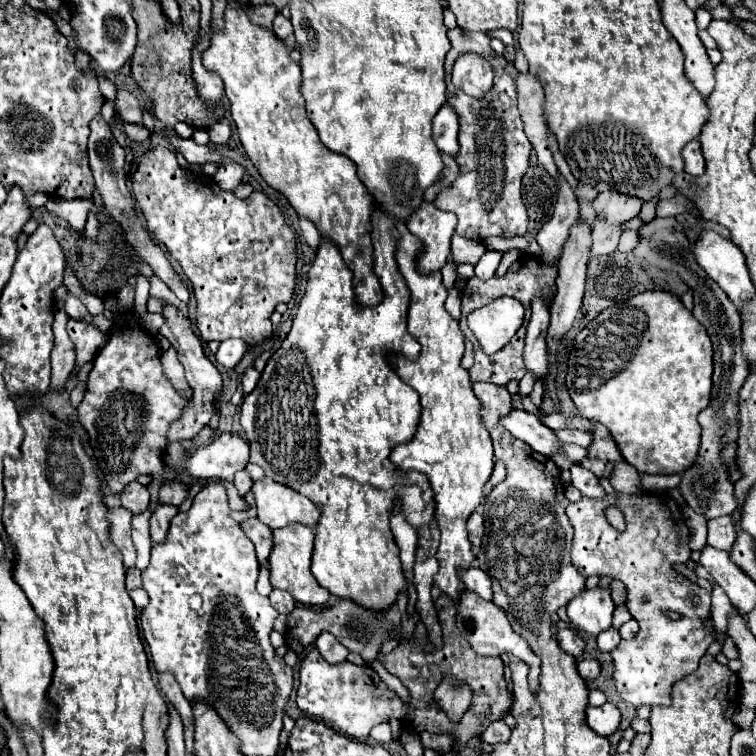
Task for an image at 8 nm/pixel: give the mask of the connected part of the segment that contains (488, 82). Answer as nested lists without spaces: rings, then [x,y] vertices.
[[[463,52],[453,66],[453,84],[469,96],[481,98],[493,86],[493,68],[487,60],[475,52]]]

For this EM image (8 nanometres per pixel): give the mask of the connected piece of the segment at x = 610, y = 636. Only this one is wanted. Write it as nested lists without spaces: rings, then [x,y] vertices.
[[[609,628],[607,632],[601,632],[597,636],[597,646],[601,652],[613,652],[619,646],[619,642],[621,642],[621,638],[615,628]]]

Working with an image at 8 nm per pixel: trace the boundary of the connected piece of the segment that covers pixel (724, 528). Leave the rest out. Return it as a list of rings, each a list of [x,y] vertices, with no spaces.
[[[719,516],[713,520],[707,520],[707,526],[709,526],[707,544],[717,550],[729,550],[731,544],[735,542],[735,536],[737,536],[731,516]]]

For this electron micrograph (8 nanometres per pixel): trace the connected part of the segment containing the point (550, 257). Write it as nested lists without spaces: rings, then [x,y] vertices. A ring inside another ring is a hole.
[[[559,176],[559,198],[555,204],[553,218],[539,230],[537,242],[543,250],[541,262],[555,264],[559,262],[565,242],[569,238],[569,230],[579,220],[579,202],[563,176]]]

